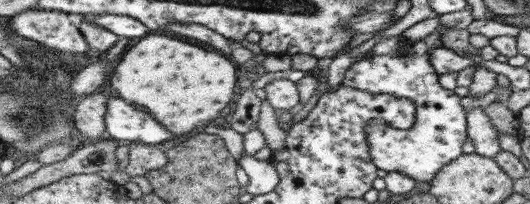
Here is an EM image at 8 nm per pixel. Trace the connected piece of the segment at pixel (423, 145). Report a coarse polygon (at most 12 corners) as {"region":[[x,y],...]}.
{"region":[[440,31],[370,52],[341,85],[404,97],[415,123],[365,127],[372,160],[430,183],[462,155],[467,111],[428,52]]}

